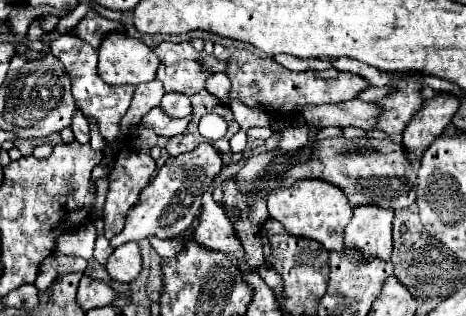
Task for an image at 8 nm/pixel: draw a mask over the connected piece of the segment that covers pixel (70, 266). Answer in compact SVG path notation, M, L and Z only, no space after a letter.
M54 253L42 262L35 286L40 291L46 290L57 277L72 272L83 273L87 267L87 260L81 257L72 258Z

